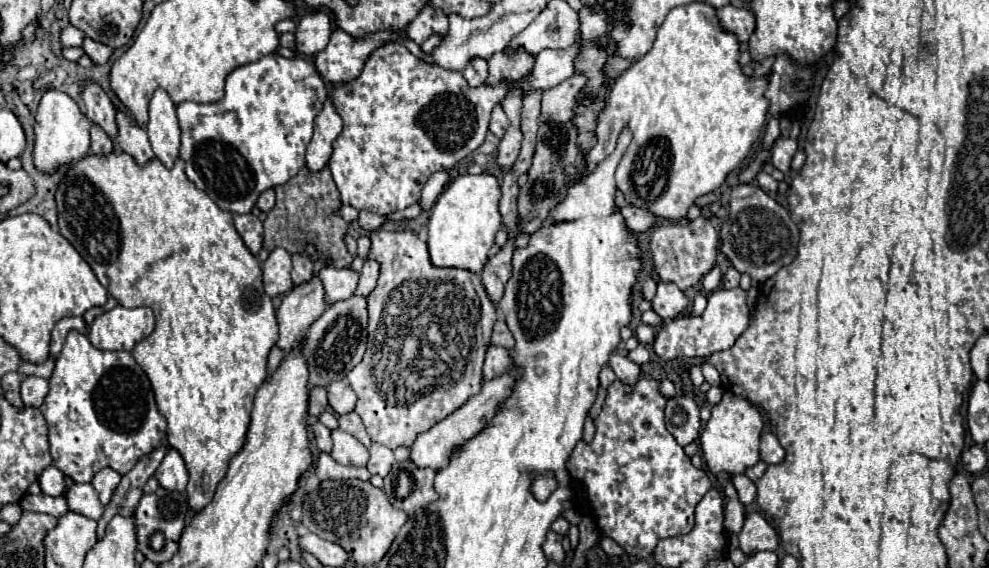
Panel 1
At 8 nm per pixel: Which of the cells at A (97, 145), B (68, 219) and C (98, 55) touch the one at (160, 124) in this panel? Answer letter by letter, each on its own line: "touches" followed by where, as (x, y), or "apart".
A: apart
B: touches (164, 165)
C: apart

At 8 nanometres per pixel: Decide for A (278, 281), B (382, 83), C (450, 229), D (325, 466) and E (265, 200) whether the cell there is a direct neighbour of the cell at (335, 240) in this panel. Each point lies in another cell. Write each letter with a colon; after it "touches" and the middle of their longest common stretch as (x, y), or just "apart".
A: touches (283, 248)
B: touches (335, 184)
C: apart
D: apart
E: touches (275, 200)

